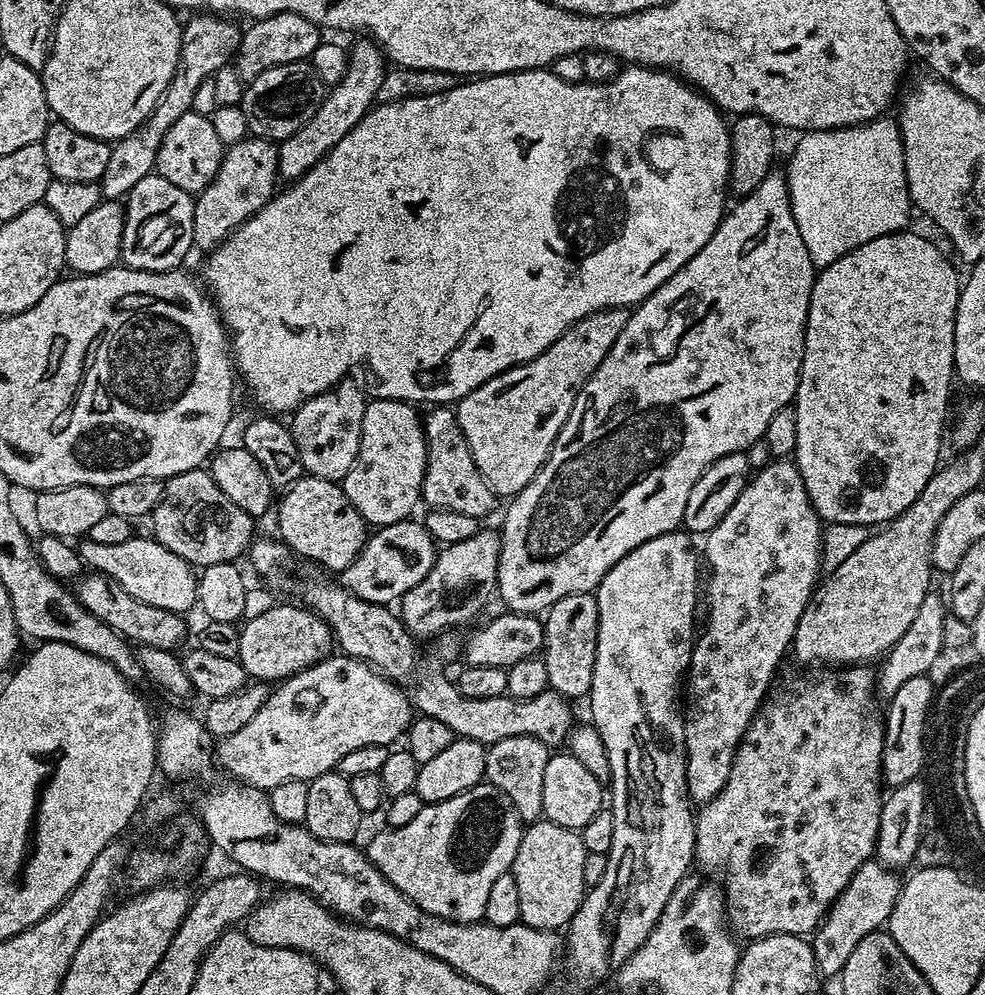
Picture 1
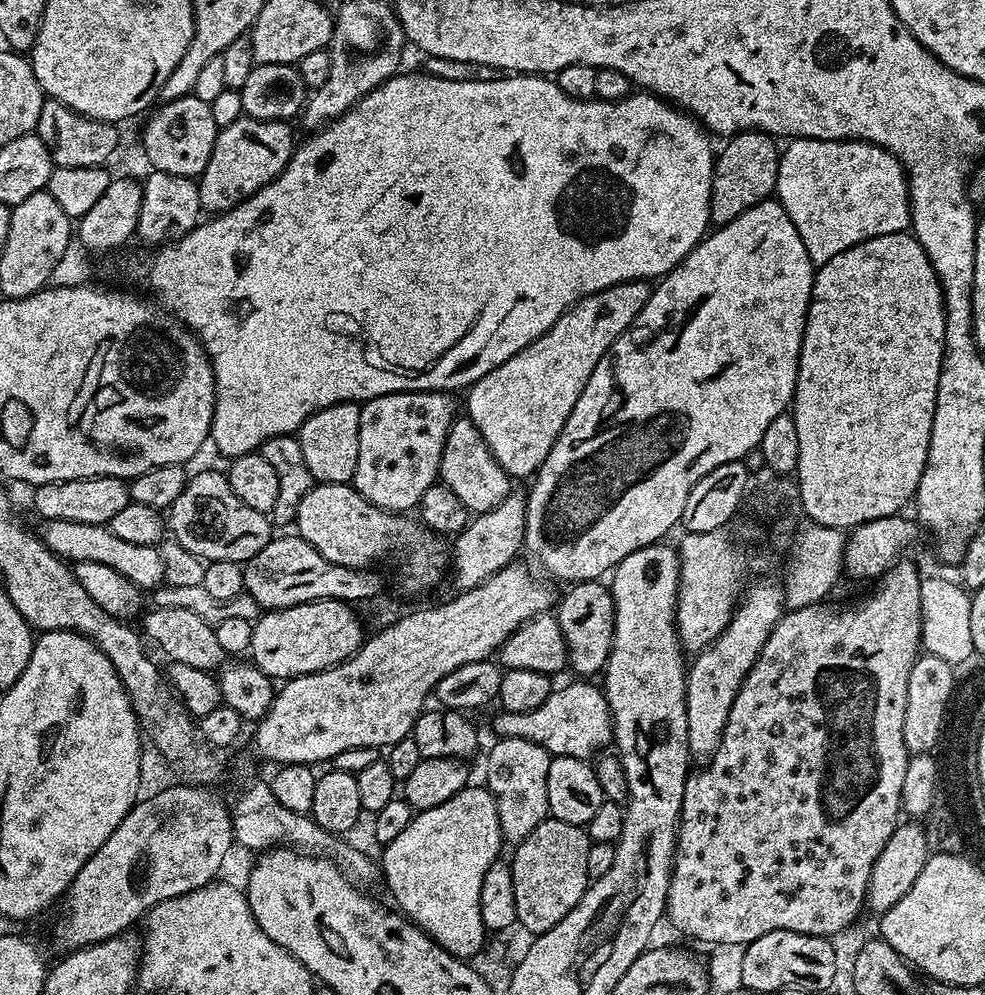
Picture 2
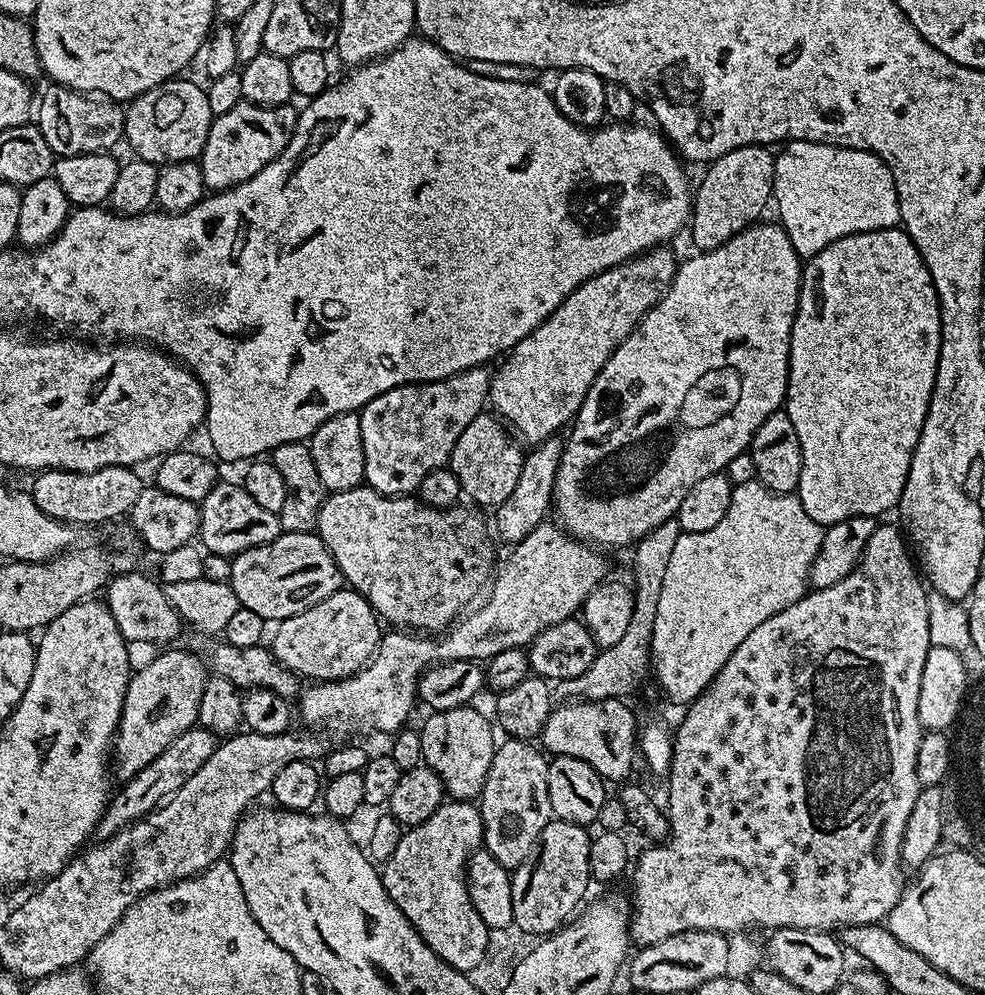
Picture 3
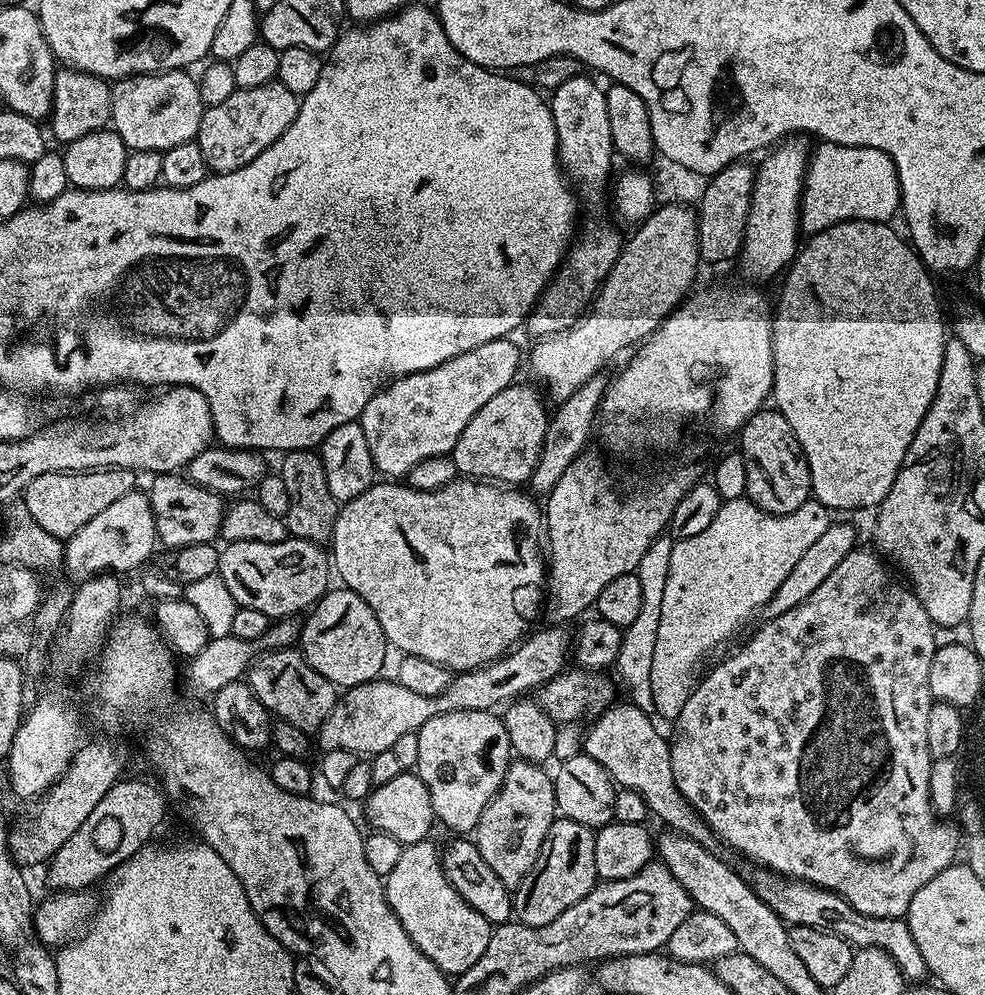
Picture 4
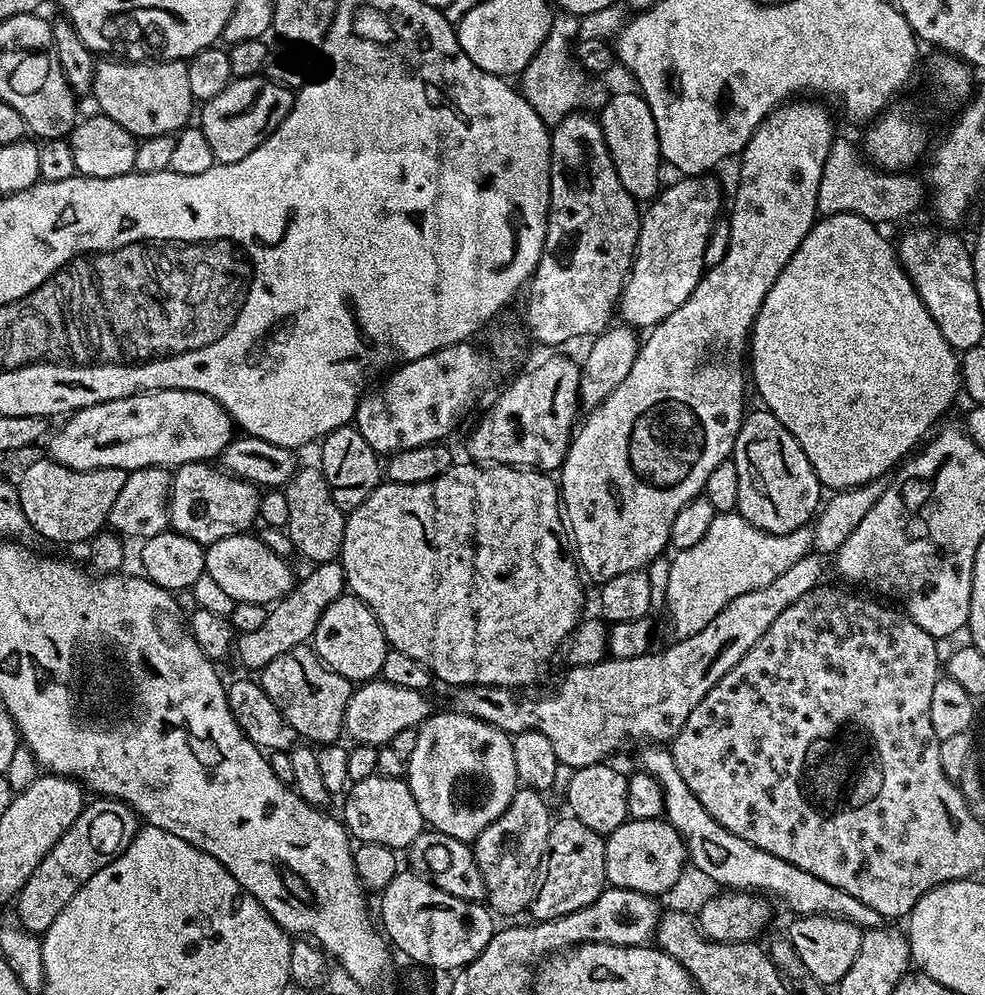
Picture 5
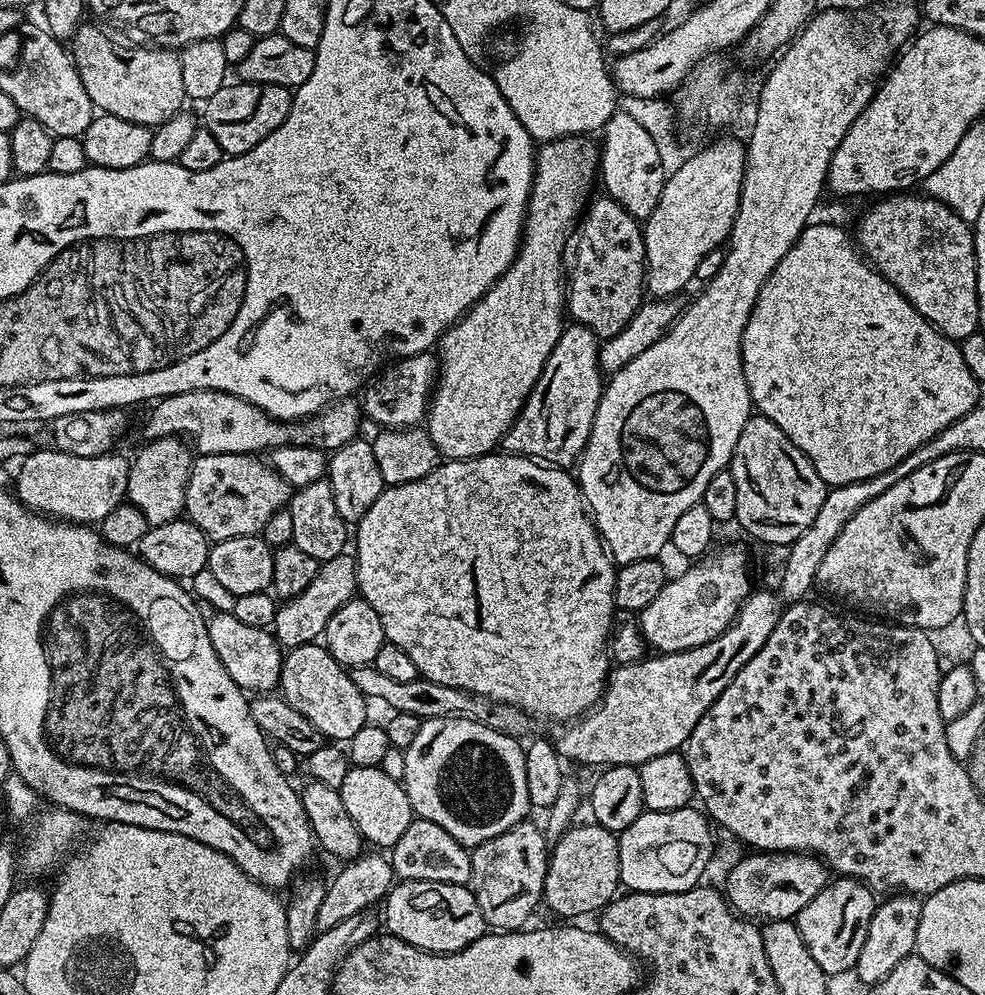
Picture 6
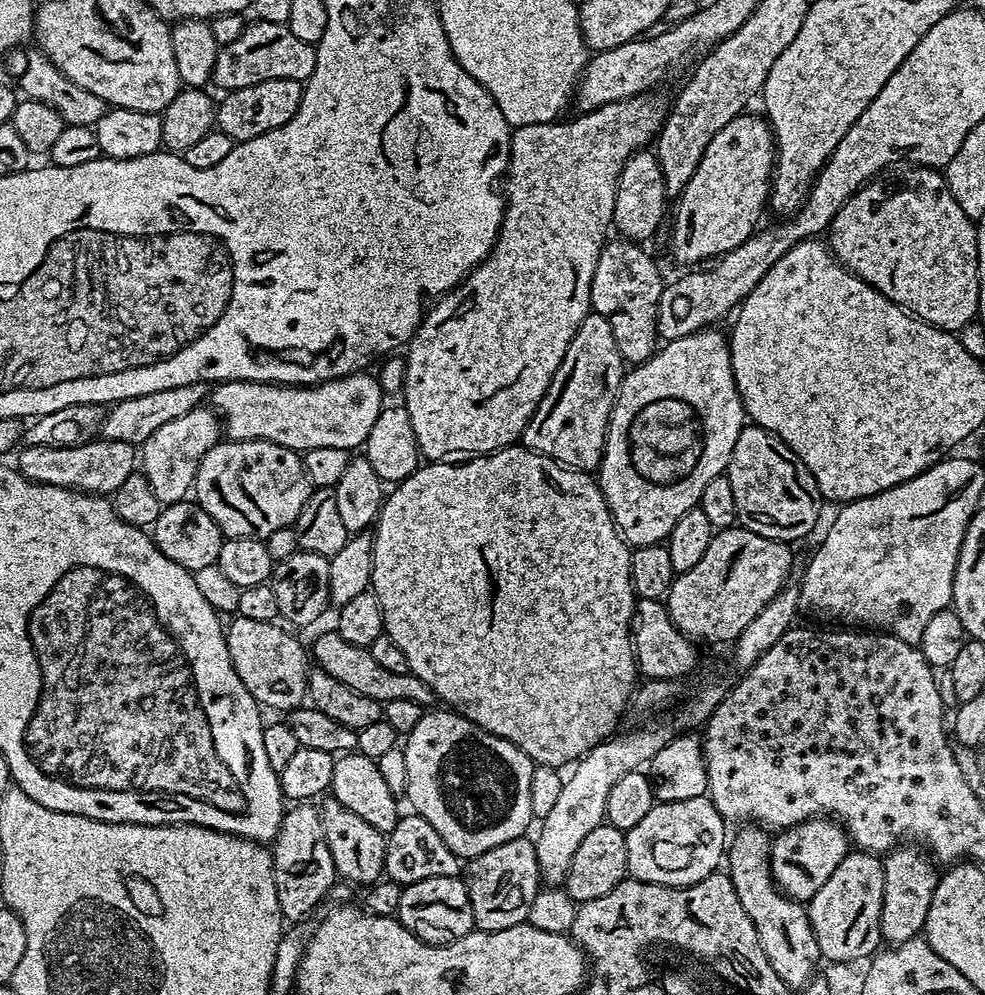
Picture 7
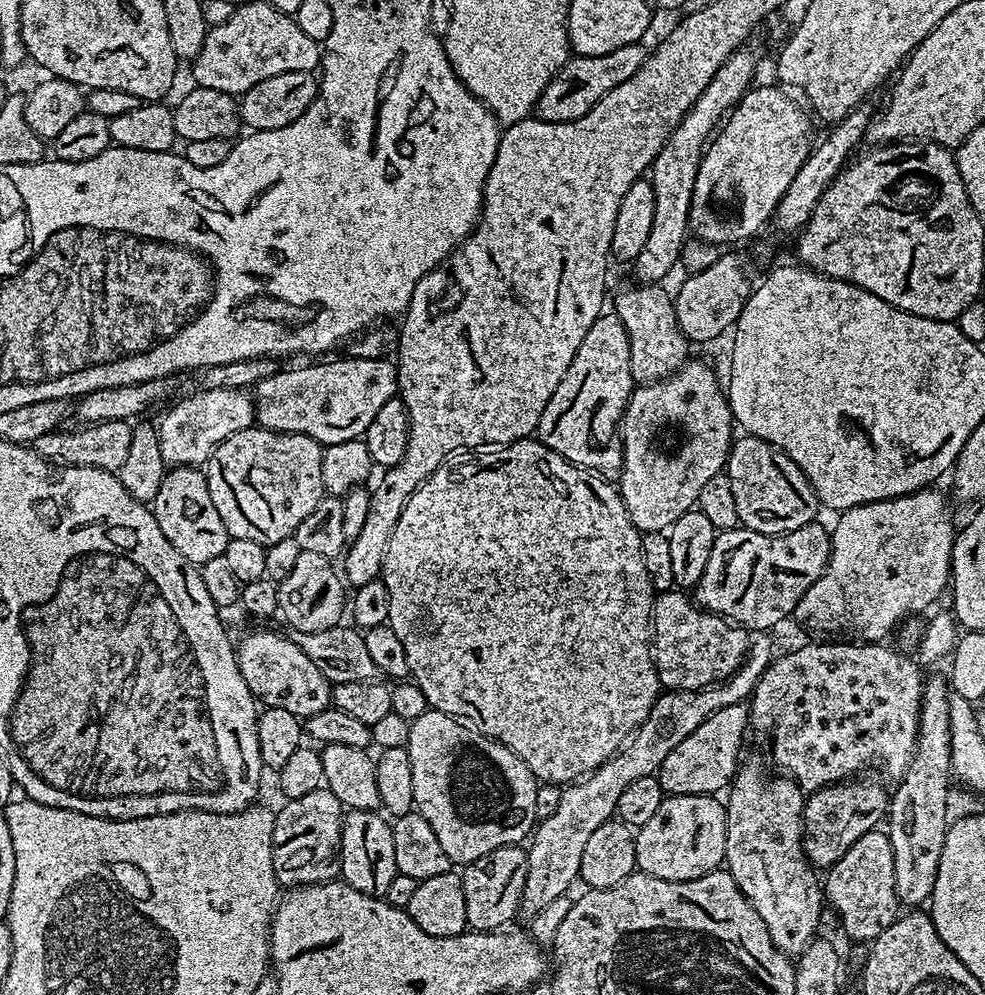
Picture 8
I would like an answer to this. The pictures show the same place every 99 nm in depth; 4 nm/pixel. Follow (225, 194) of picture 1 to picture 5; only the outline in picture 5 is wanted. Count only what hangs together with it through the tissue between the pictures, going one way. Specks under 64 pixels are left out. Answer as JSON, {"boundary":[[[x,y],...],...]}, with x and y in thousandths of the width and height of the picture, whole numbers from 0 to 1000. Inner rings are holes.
{"boundary":[[[271,75],[241,76],[236,83],[221,94],[221,98],[206,102],[201,113],[201,128],[209,140],[213,142],[213,151],[217,151],[217,159],[221,165],[242,163],[254,155],[254,151],[262,151],[278,131],[294,115],[298,99],[297,89],[288,84],[280,84]]]}

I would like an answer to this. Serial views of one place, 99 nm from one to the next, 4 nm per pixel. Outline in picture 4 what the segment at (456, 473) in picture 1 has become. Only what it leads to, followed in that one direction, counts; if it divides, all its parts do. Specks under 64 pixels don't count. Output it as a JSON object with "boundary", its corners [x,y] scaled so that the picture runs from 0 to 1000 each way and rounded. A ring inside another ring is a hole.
{"boundary":[[[521,384],[514,392],[502,396],[502,400],[473,424],[473,432],[469,432],[457,455],[468,479],[490,480],[512,488],[528,488],[531,482],[532,485],[539,483],[550,456],[558,414],[552,411],[553,399],[547,393],[544,395],[539,385],[528,385]]]}

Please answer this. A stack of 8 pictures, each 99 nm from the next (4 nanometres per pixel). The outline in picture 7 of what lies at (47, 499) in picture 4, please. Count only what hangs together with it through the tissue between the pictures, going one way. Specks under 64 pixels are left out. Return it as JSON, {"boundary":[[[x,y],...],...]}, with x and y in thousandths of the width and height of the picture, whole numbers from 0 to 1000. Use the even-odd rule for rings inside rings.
{"boundary":[[[94,440],[85,446],[70,450],[24,448],[19,454],[20,459],[14,466],[26,481],[40,486],[76,490],[79,494],[113,496],[118,494],[120,488],[124,488],[124,484],[128,484],[128,480],[132,480],[132,476],[140,470],[139,447],[105,440]]]}

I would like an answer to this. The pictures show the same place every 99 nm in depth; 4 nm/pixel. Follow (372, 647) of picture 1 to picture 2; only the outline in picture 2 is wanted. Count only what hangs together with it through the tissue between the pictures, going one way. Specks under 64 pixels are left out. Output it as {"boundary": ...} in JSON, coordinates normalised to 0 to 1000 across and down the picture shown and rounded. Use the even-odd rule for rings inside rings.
{"boundary":[[[585,685],[589,687],[573,687],[561,690],[559,697],[542,714],[533,716],[505,715],[499,724],[499,732],[505,741],[517,744],[530,742],[534,746],[542,746],[550,750],[559,761],[582,760],[588,764],[597,764],[600,756],[608,757],[622,747],[621,718],[617,715],[617,707],[612,694],[601,685]]]}

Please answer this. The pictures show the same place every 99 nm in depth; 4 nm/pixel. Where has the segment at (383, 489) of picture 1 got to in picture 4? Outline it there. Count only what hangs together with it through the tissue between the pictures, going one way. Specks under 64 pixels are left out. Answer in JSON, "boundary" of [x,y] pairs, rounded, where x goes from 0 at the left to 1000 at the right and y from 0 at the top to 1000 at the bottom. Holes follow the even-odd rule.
{"boundary":[[[513,340],[493,344],[493,348],[481,348],[481,352],[473,352],[473,356],[457,360],[457,364],[407,378],[380,395],[376,404],[372,404],[363,425],[368,428],[368,436],[372,436],[372,448],[376,448],[376,460],[383,475],[390,480],[410,480],[431,460],[456,457],[469,432],[473,432],[473,424],[477,424],[477,420],[481,420],[481,416],[485,416],[502,396],[514,392],[525,381],[524,373],[528,366],[530,370],[530,354],[528,358],[528,350],[522,343]]]}

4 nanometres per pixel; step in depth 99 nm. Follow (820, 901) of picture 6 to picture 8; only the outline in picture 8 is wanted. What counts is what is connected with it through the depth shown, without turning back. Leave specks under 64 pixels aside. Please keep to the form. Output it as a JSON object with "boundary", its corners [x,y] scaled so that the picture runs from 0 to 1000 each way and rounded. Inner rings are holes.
{"boundary":[[[901,835],[875,838],[851,867],[840,873],[835,895],[840,908],[853,920],[853,929],[865,947],[884,947],[909,927],[916,910],[908,894],[908,854]]]}

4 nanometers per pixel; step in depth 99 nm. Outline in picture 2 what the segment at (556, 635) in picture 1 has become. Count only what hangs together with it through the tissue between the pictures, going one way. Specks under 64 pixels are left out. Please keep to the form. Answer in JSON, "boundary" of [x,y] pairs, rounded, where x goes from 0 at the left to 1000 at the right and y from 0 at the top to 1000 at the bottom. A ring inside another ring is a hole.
{"boundary":[[[590,583],[582,586],[574,599],[568,600],[562,611],[566,629],[573,638],[577,650],[578,672],[586,675],[586,680],[601,681],[601,678],[612,676],[613,667],[617,664],[617,655],[621,652],[621,635],[625,624],[625,610],[620,590],[609,583]]]}

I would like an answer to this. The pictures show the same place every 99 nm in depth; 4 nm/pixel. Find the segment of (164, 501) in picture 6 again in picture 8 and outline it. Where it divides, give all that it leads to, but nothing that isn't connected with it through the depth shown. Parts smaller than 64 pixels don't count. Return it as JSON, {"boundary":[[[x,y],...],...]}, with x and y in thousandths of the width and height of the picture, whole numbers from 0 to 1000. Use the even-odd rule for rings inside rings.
{"boundary":[[[207,390],[202,393],[196,398],[180,401],[174,407],[176,410],[160,422],[164,460],[168,467],[175,470],[210,467],[219,448],[229,440],[234,440],[234,436],[242,436],[246,432],[257,429],[260,407],[257,399],[249,391]]]}

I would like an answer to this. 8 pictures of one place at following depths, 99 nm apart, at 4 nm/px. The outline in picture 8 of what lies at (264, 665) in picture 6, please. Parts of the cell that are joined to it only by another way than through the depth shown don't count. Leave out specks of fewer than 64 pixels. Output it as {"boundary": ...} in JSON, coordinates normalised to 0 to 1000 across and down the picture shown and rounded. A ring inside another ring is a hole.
{"boundary":[[[256,635],[245,647],[242,647],[240,664],[244,670],[246,681],[250,681],[250,689],[254,689],[257,699],[268,712],[294,714],[294,718],[312,722],[323,718],[323,714],[331,714],[337,706],[337,687],[329,680],[327,673],[307,657],[307,653],[291,638],[283,639],[280,635]]]}

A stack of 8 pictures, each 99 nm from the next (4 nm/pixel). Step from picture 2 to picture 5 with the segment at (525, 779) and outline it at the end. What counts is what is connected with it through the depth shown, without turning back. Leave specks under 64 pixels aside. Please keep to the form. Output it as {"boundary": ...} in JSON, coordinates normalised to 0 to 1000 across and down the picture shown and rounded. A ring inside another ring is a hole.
{"boundary":[[[529,791],[522,798],[518,810],[514,810],[512,817],[502,826],[497,826],[497,830],[493,830],[489,838],[483,840],[481,855],[485,874],[489,874],[489,886],[493,886],[493,909],[505,922],[524,921],[531,913],[533,916],[539,910],[542,889],[552,866],[554,842],[558,838],[562,823],[561,817],[556,817],[556,808],[552,804],[555,803],[542,793]]]}

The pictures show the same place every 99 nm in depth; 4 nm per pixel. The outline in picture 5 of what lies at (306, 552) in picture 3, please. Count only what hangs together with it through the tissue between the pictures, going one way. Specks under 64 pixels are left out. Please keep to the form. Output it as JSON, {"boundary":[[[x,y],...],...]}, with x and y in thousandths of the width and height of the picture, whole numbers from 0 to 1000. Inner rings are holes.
{"boundary":[[[256,538],[230,539],[210,548],[207,552],[207,574],[239,606],[258,605],[275,609],[295,593],[298,578],[289,560],[278,557],[263,538]]]}

